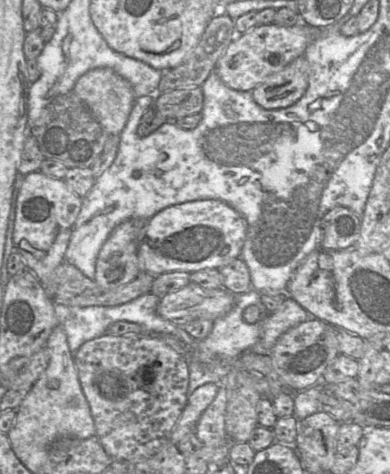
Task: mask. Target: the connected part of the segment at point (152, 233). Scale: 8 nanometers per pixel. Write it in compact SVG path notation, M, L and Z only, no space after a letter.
M200 199L166 207L146 223L138 246L141 272L158 276L173 271L219 269L240 257L246 233L246 219L222 200Z

